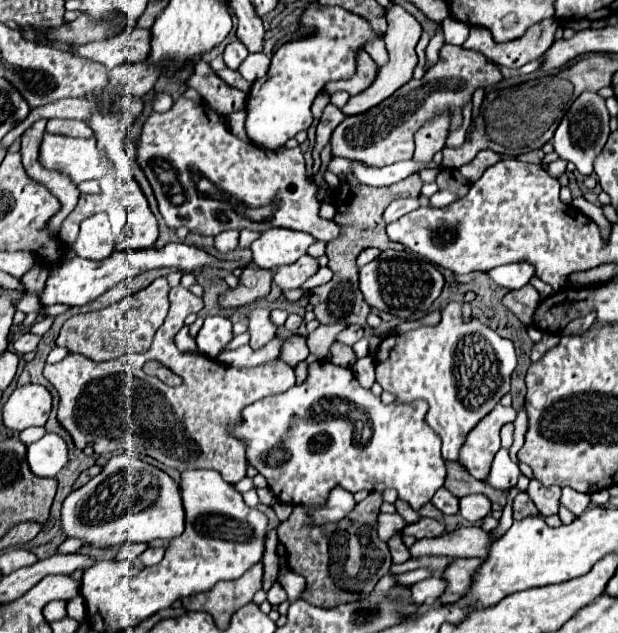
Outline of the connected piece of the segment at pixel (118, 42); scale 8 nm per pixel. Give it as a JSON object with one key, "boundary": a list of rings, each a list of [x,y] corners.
{"boundary":[[[130,29],[128,33],[118,33],[104,41],[84,43],[74,49],[74,55],[98,61],[106,69],[114,69],[122,63],[146,61],[150,53],[150,31],[148,29]]]}

